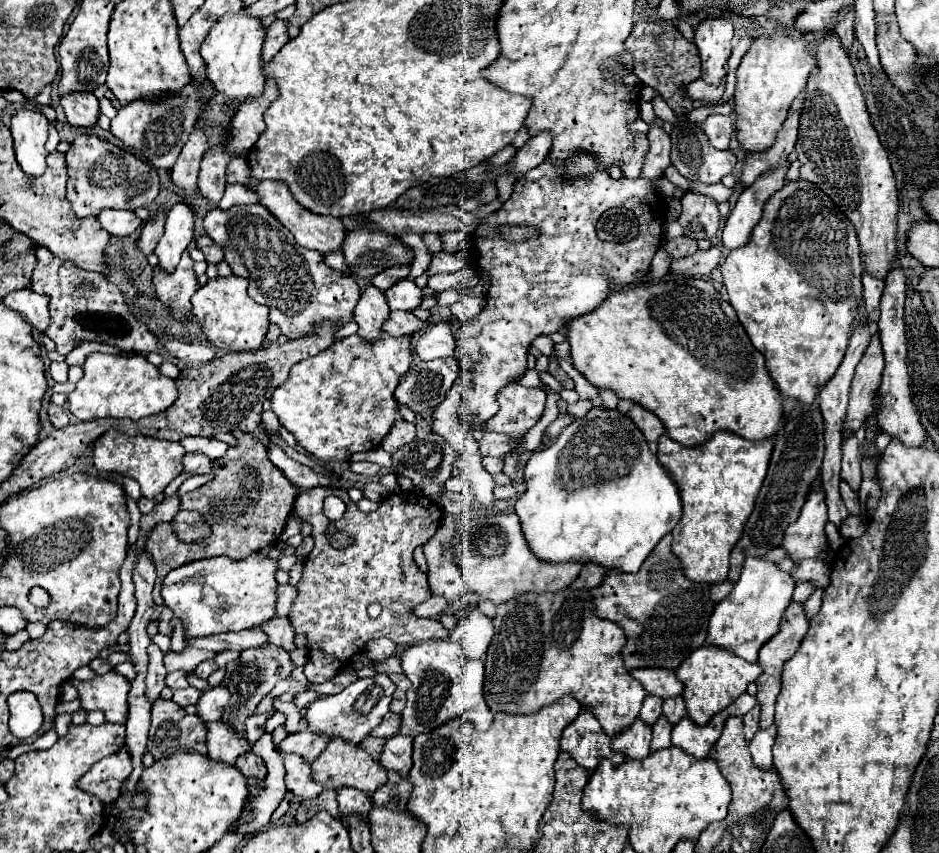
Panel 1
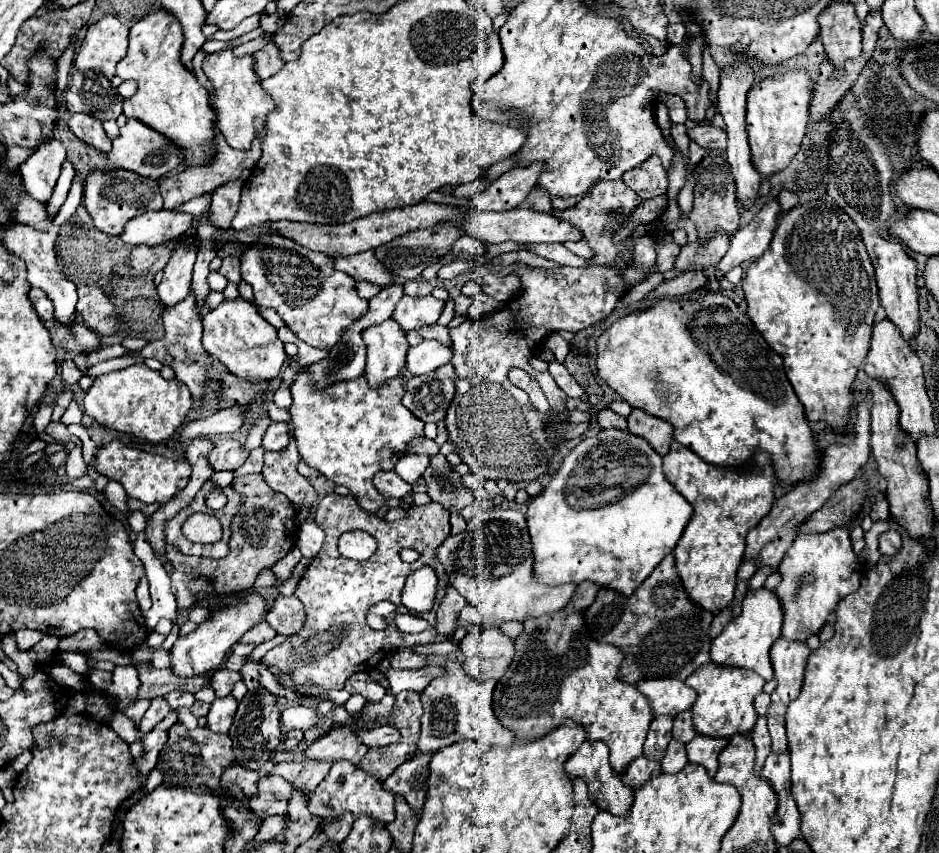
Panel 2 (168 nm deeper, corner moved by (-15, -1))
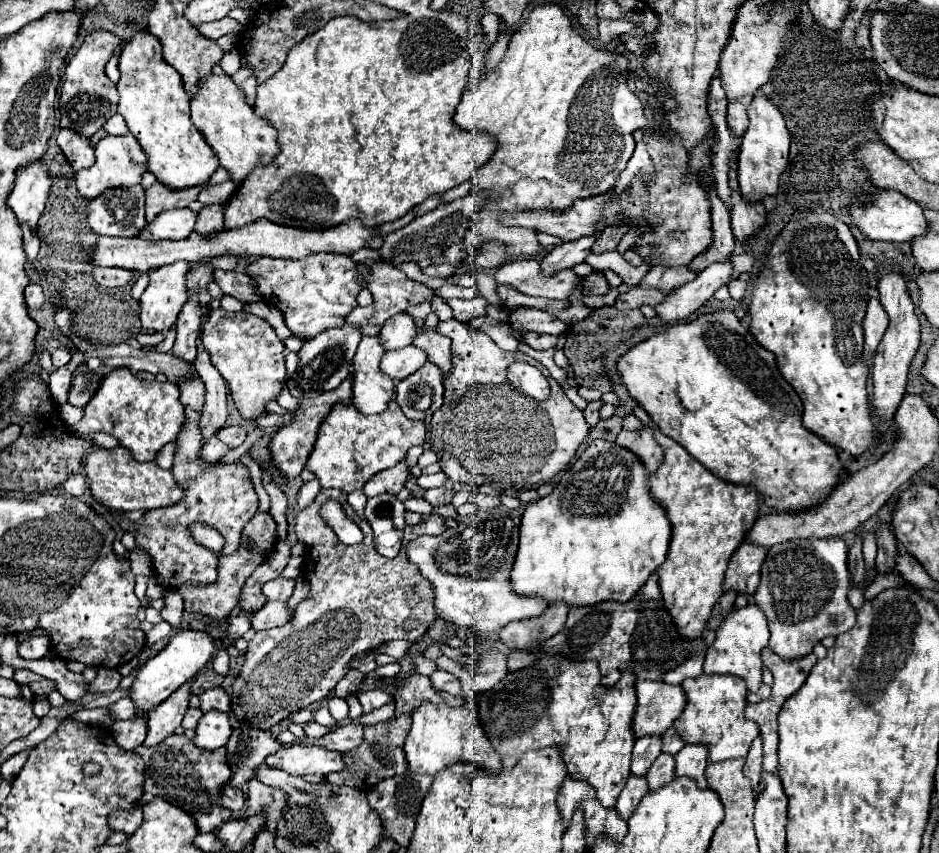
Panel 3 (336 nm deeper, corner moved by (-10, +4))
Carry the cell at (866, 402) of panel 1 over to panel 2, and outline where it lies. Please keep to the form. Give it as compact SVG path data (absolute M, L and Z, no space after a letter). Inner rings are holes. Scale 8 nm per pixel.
M870 395L868 399L856 407L858 417L856 417L856 429L852 435L848 435L842 443L830 445L824 451L822 457L822 469L818 473L818 477L814 477L812 481L804 481L792 487L792 491L788 491L784 497L776 499L770 513L756 525L750 529L748 537L746 537L746 551L744 551L744 561L746 559L754 559L756 563L760 563L758 567L768 567L768 569L776 569L778 563L782 561L784 553L788 551L788 547L792 545L798 527L804 523L804 519L808 515L812 515L814 511L818 511L842 485L850 483L856 473L862 469L862 465L868 461L870 455Z

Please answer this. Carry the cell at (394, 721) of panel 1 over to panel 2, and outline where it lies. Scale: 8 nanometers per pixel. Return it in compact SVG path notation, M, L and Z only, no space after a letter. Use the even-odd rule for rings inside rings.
M378 727L378 729L370 729L370 731L362 731L360 733L360 743L364 743L366 747L382 747L382 745L390 745L396 743L400 739L400 733L396 727Z

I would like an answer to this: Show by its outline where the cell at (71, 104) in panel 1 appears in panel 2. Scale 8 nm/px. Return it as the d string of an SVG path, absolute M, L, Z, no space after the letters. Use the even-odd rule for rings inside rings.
M72 115L68 119L68 129L80 141L84 141L86 145L90 145L102 153L108 153L112 147L112 141L106 137L106 133L102 129L102 123L90 115Z

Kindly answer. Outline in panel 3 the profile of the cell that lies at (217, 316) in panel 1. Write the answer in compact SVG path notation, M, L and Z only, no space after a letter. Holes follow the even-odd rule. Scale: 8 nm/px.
M217 308L209 312L203 324L201 342L207 348L215 368L227 380L229 392L241 416L255 420L265 414L265 402L277 398L285 378L285 346L273 326L267 320L247 312L227 312Z

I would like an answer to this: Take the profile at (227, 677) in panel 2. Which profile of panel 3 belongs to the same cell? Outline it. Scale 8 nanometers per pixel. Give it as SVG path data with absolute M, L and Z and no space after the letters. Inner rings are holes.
M223 686L209 688L199 698L201 698L201 710L203 712L207 712L211 708L217 708L221 712L229 712L231 710L231 694Z

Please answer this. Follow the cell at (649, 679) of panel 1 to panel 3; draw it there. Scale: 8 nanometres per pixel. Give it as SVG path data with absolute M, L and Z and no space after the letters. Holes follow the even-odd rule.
M637 678L637 710L633 716L635 736L645 734L663 734L683 712L687 704L687 694L681 690L681 684L653 682Z

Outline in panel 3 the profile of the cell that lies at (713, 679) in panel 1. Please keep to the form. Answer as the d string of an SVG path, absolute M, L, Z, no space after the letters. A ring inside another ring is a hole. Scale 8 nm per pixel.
M701 674L697 678L685 678L681 686L687 694L687 706L675 720L681 738L687 744L705 744L709 748L709 762L745 758L759 728L755 722L745 718L747 686L743 684L743 678L731 674Z

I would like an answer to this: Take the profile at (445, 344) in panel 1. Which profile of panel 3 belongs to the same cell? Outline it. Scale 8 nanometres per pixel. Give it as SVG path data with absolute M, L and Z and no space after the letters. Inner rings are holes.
M405 346L403 350L389 350L381 360L381 370L393 380L403 380L427 362L427 354L417 346Z

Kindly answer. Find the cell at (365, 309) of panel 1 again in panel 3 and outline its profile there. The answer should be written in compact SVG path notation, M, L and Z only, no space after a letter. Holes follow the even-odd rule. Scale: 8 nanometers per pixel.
M379 334L363 336L353 358L353 404L363 414L379 414L387 408L387 402L393 396L395 382L379 370L379 358L385 350L379 342Z

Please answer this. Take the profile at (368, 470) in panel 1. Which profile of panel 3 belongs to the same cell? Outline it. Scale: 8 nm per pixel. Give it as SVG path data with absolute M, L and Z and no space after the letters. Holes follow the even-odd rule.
M405 460L399 462L397 466L393 468L387 468L387 470L381 470L379 474L375 474L363 488L363 492L373 498L373 496L379 496L379 494L399 494L405 486L405 480L407 480L407 464Z

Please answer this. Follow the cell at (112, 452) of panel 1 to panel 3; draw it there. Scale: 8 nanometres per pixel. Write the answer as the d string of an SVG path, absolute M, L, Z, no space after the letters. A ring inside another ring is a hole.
M123 446L111 450L95 448L87 456L85 474L97 502L121 512L173 506L183 498L183 488L175 482L171 470L159 468L157 462L135 462L135 458L131 458L131 452Z

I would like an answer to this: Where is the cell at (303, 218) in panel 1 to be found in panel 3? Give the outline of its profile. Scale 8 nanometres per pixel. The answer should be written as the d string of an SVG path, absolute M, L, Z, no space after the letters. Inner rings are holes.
M369 260L365 264L357 264L357 266L367 266L367 274L363 274L363 278L367 280L365 288L373 294L373 303L369 307L357 307L346 318L346 323L365 326L368 324L383 324L387 318L405 312L409 306L419 304L423 300L431 300L433 298L433 290L407 278L397 266L393 266L391 262L385 260Z

